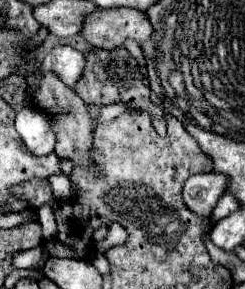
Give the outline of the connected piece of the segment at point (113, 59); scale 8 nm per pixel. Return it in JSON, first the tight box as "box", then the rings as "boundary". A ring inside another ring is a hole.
{"box":[75,47,167,137],"boundary":[[[115,47],[111,51],[107,49],[91,49],[85,53],[85,69],[81,77],[77,79],[75,93],[87,103],[87,105],[109,105],[109,103],[125,103],[129,111],[145,111],[153,117],[153,127],[159,137],[165,135],[167,121],[163,117],[163,109],[151,101],[151,89],[145,85],[143,75],[139,71],[139,63],[129,55],[125,47]]]}

